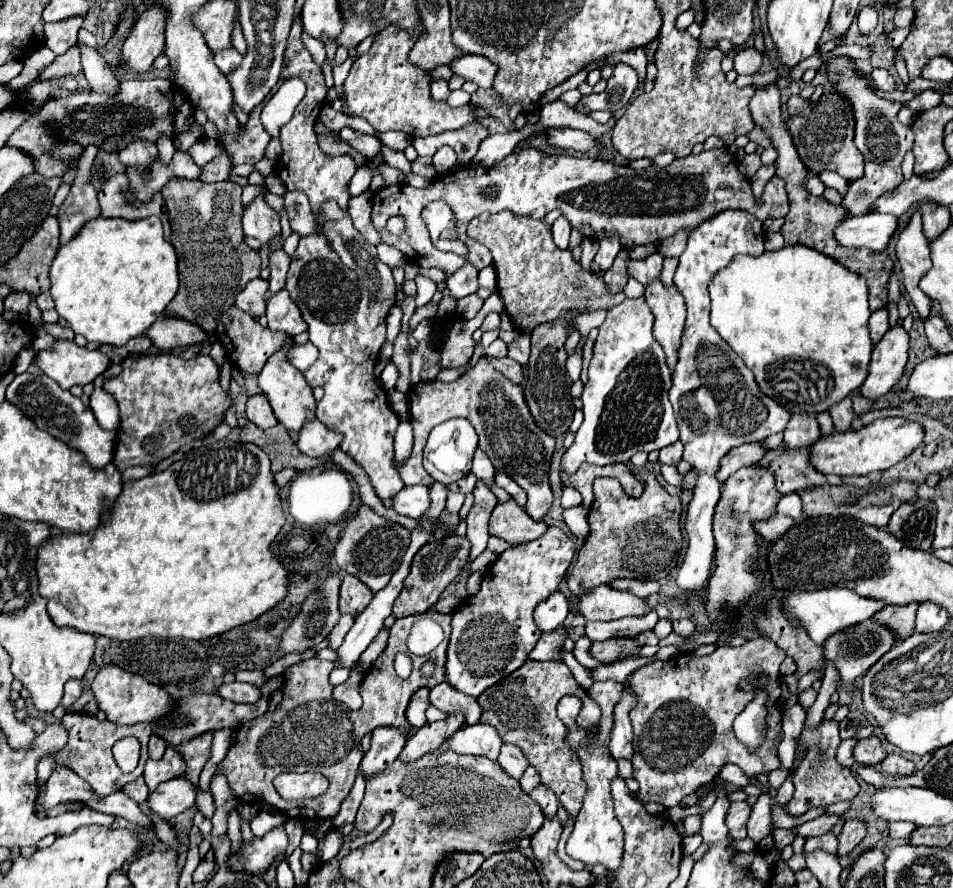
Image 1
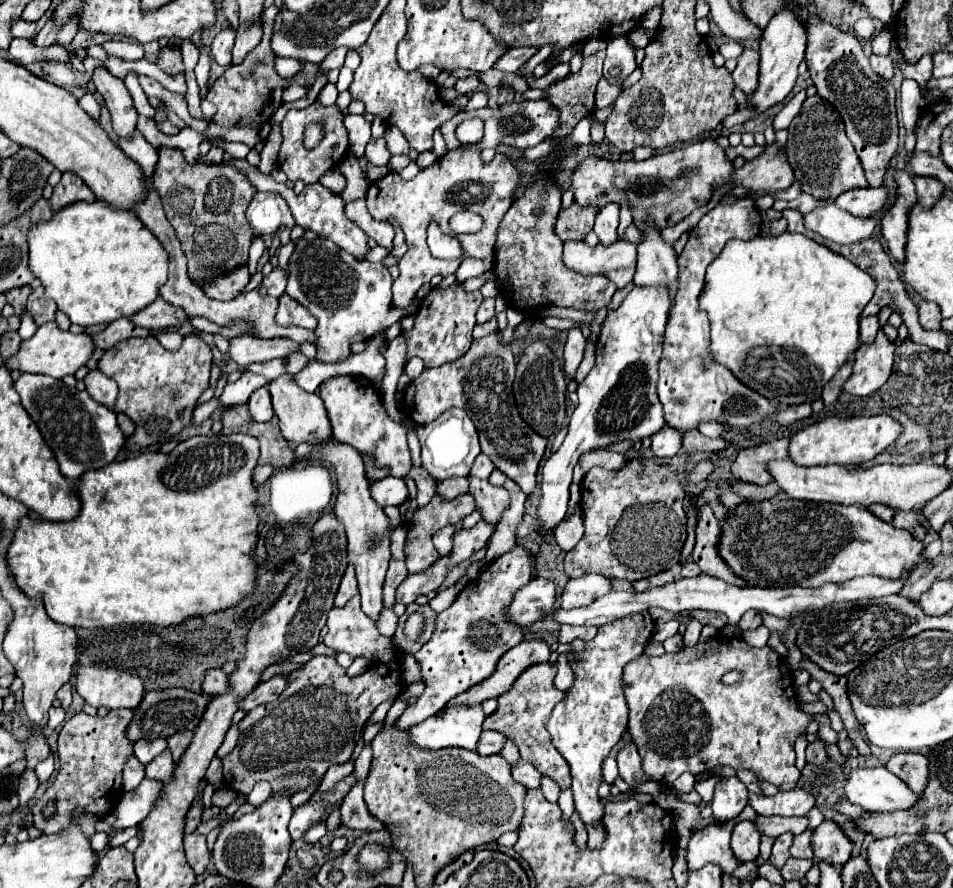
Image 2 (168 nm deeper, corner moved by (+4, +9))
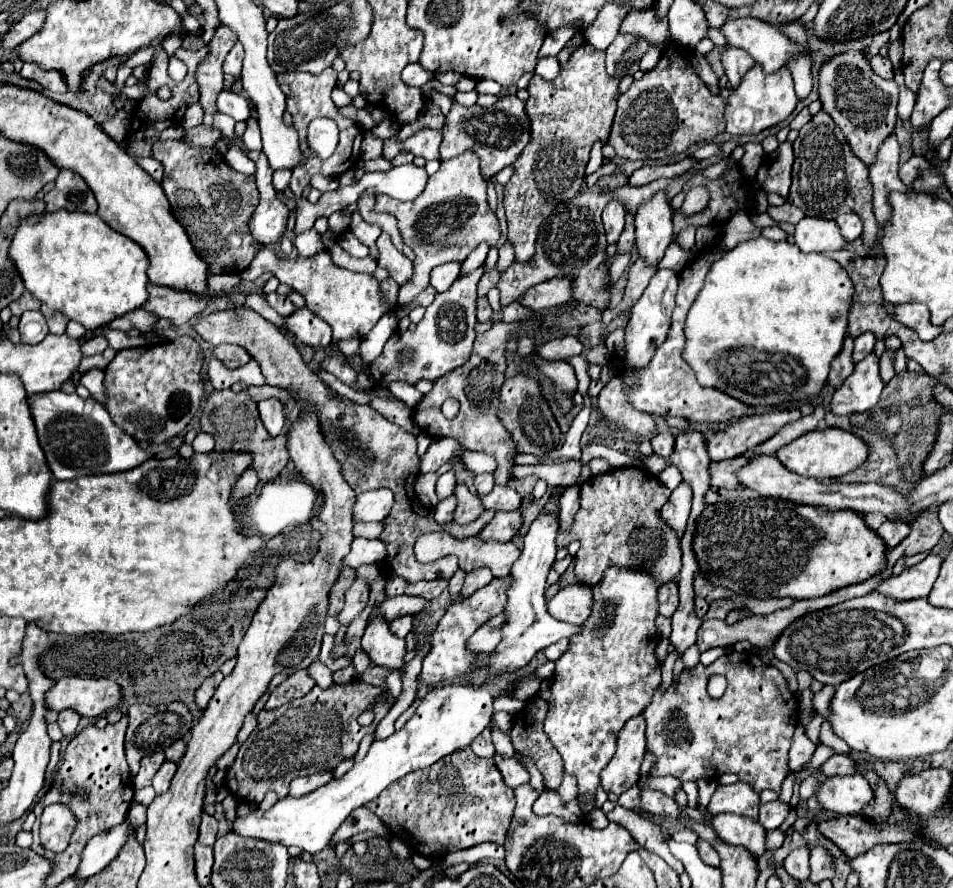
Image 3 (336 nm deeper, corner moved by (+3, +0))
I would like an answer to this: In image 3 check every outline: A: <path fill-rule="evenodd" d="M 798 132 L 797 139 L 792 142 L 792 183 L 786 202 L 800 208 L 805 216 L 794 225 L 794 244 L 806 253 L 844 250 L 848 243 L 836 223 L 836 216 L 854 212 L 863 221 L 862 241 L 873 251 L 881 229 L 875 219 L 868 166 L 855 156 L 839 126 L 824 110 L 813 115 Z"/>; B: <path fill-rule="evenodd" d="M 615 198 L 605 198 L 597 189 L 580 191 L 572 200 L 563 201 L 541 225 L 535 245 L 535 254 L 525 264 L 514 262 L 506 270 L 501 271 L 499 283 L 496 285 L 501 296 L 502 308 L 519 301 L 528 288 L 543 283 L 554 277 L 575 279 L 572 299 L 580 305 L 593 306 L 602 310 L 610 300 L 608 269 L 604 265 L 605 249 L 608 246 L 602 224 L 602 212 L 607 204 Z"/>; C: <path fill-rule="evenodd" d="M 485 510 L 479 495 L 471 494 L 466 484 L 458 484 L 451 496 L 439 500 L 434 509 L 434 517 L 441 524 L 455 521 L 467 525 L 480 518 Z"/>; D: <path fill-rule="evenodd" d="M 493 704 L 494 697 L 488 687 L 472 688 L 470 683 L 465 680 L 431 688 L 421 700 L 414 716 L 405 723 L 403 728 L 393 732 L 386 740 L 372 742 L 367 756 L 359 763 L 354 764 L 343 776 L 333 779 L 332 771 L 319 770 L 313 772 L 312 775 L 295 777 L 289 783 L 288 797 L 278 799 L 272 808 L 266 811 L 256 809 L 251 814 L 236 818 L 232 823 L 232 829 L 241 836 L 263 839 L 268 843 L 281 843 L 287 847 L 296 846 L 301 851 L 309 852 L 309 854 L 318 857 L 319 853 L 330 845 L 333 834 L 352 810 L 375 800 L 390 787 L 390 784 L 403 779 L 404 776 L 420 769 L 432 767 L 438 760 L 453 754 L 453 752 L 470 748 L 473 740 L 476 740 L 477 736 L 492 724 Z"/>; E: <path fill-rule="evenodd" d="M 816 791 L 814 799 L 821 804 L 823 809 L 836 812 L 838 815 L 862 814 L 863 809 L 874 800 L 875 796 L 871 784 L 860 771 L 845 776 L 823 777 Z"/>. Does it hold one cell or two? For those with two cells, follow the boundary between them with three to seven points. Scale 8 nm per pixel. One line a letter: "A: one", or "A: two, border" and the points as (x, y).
A: two, border (805, 216), (820, 217), (835, 219)
B: one
C: two, border (454, 493), (455, 507), (451, 517), (452, 520)
D: two, border (334, 779), (304, 795), (288, 797)
E: one

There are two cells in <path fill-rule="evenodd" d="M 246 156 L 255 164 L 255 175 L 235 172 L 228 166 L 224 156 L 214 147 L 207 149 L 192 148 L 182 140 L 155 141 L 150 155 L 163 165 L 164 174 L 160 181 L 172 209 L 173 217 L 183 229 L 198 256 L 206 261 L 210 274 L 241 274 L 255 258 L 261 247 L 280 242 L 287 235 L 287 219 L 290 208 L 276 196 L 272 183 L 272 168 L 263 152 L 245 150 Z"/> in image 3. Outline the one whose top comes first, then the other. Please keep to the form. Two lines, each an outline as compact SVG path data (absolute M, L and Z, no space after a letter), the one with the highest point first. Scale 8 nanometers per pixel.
M183 139L155 141L150 155L163 165L164 174L160 184L169 201L173 217L185 229L198 256L206 261L209 273L241 274L262 247L262 244L253 239L248 227L249 219L260 200L254 175L247 176L233 171L215 146L207 149L192 148Z
M245 150L246 156L255 164L257 191L260 196L259 204L251 215L248 227L251 236L262 247L268 247L280 242L287 235L287 219L290 208L276 196L272 183L272 168L263 152Z

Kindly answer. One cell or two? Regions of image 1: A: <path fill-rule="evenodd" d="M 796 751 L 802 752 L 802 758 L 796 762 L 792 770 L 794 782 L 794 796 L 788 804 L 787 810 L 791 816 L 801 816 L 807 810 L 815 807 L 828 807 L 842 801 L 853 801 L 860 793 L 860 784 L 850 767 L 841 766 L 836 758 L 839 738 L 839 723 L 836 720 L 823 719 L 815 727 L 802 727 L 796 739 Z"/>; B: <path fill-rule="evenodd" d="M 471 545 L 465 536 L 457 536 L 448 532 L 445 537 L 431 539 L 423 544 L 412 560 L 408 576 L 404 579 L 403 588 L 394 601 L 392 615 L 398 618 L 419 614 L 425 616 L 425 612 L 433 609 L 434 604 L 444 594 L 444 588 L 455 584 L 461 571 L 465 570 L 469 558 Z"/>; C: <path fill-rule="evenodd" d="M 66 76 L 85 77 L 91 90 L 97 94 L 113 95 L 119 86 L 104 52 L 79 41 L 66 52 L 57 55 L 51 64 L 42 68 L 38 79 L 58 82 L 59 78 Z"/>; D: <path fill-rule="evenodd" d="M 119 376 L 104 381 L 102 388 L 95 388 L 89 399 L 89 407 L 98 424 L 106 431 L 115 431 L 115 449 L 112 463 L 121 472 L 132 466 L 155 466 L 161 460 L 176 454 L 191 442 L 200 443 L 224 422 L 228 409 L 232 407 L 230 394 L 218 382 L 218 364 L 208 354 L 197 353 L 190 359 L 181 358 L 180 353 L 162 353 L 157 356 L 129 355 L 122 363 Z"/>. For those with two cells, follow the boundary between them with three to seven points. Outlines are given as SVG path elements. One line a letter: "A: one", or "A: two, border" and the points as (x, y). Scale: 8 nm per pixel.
A: one
B: one
C: two, border (76, 46), (80, 53), (82, 75)
D: two, border (103, 387), (116, 402), (118, 408), (118, 425), (115, 431)

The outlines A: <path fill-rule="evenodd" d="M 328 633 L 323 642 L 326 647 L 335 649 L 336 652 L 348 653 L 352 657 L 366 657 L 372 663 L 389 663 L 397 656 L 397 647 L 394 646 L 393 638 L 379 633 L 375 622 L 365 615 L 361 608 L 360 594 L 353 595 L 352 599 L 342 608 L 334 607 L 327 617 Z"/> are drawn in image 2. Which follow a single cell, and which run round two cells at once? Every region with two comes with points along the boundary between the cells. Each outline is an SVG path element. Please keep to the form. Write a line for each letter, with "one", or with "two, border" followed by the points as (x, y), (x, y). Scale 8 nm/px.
A: one

